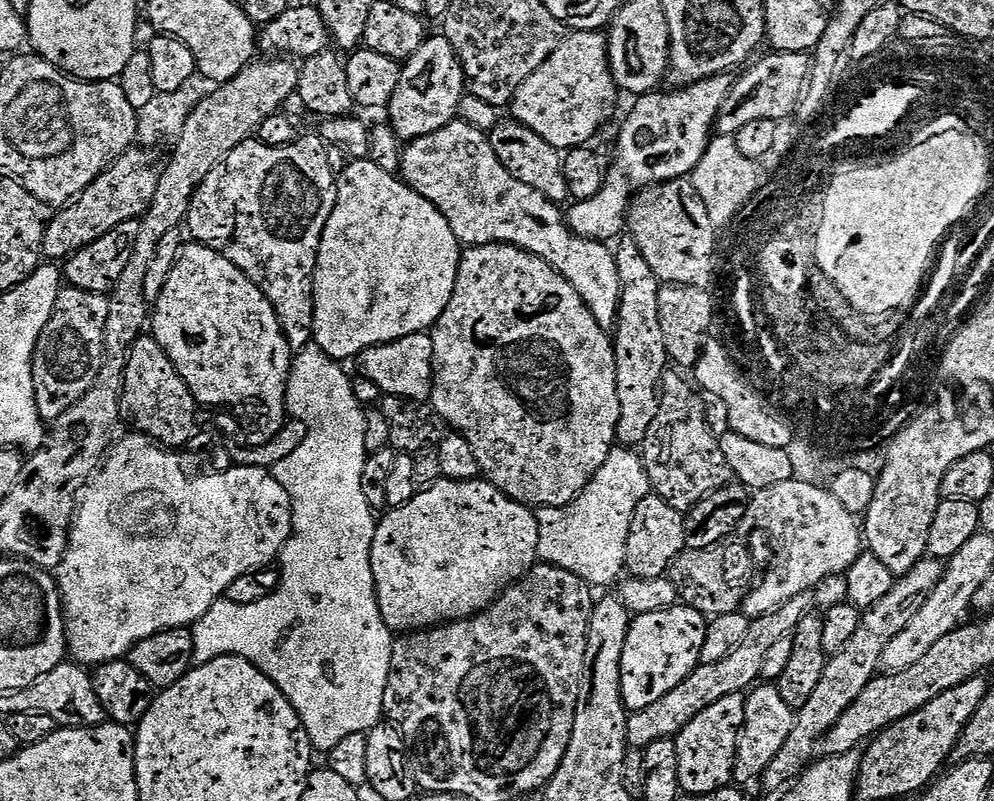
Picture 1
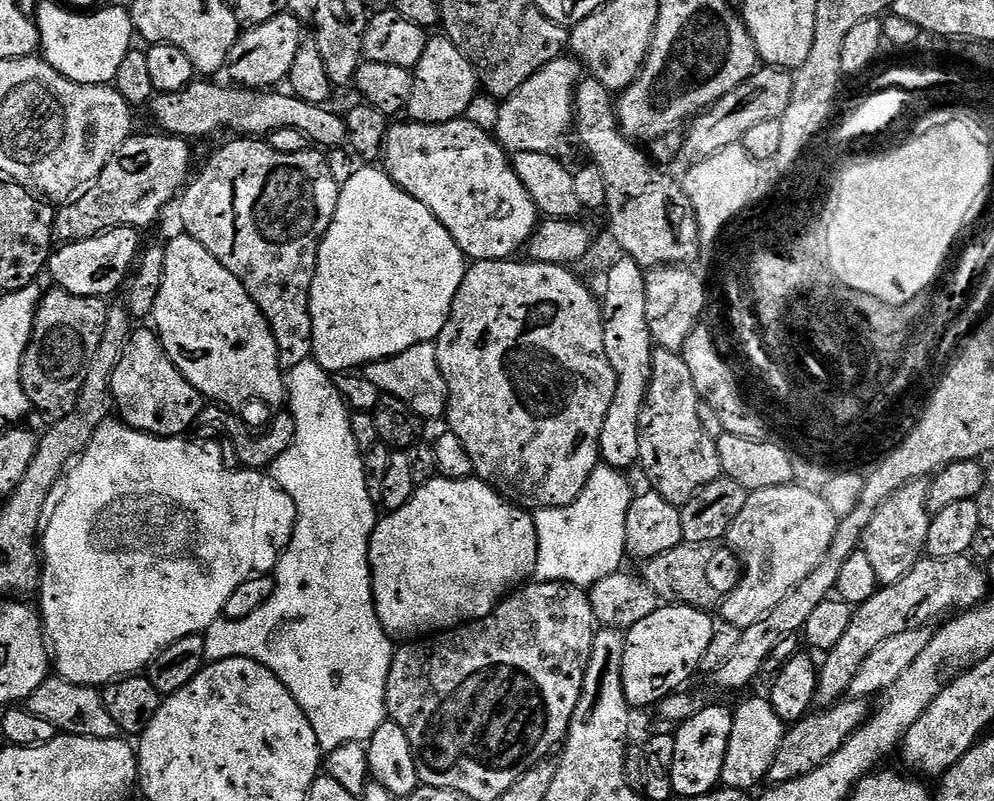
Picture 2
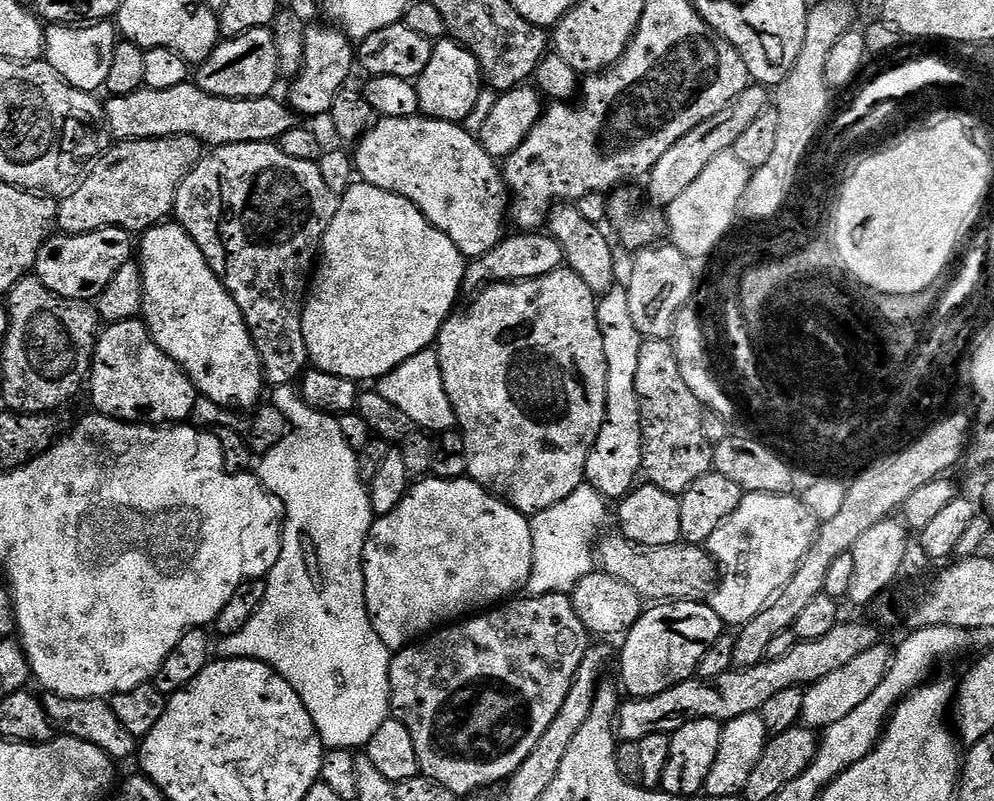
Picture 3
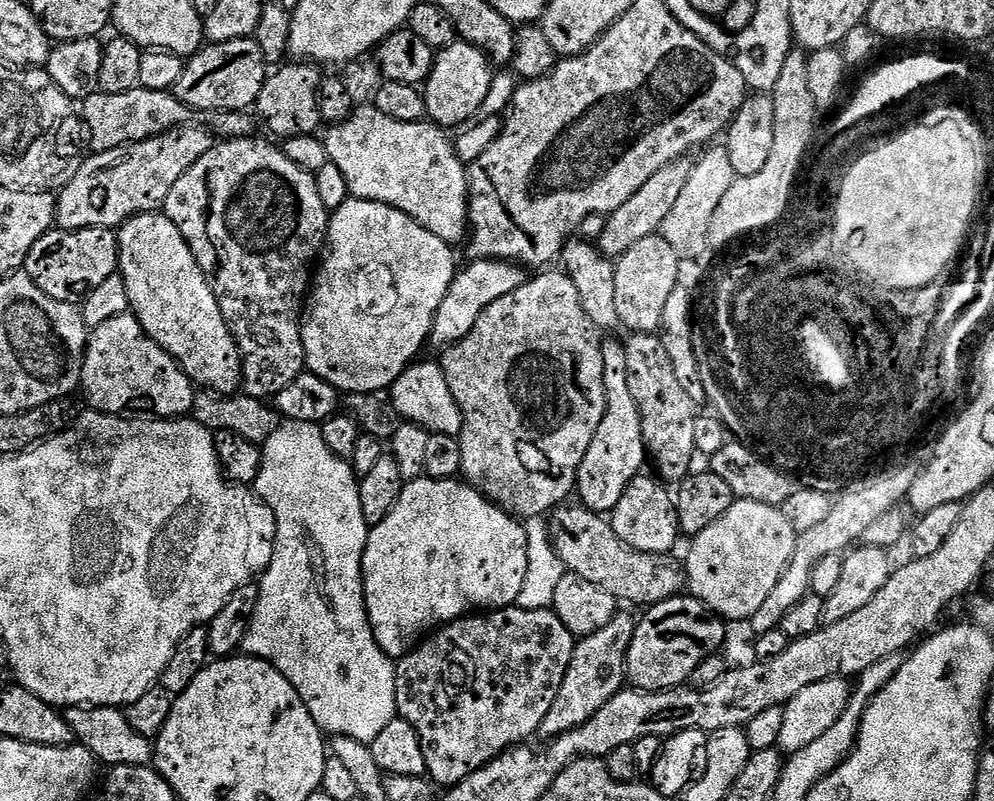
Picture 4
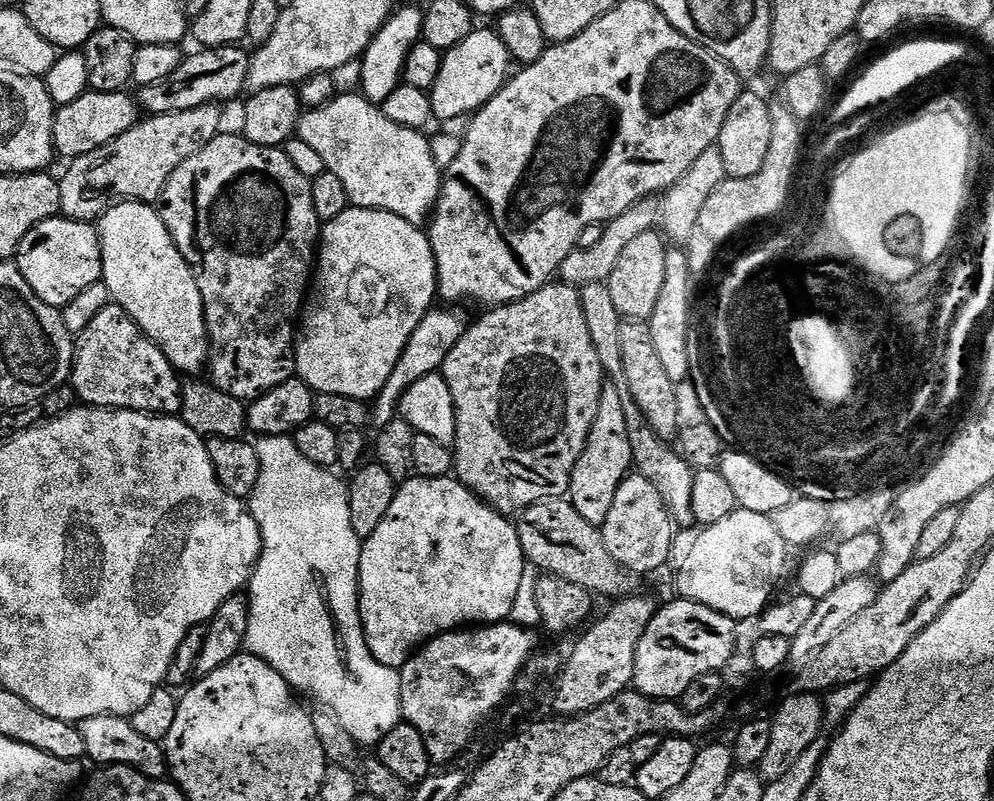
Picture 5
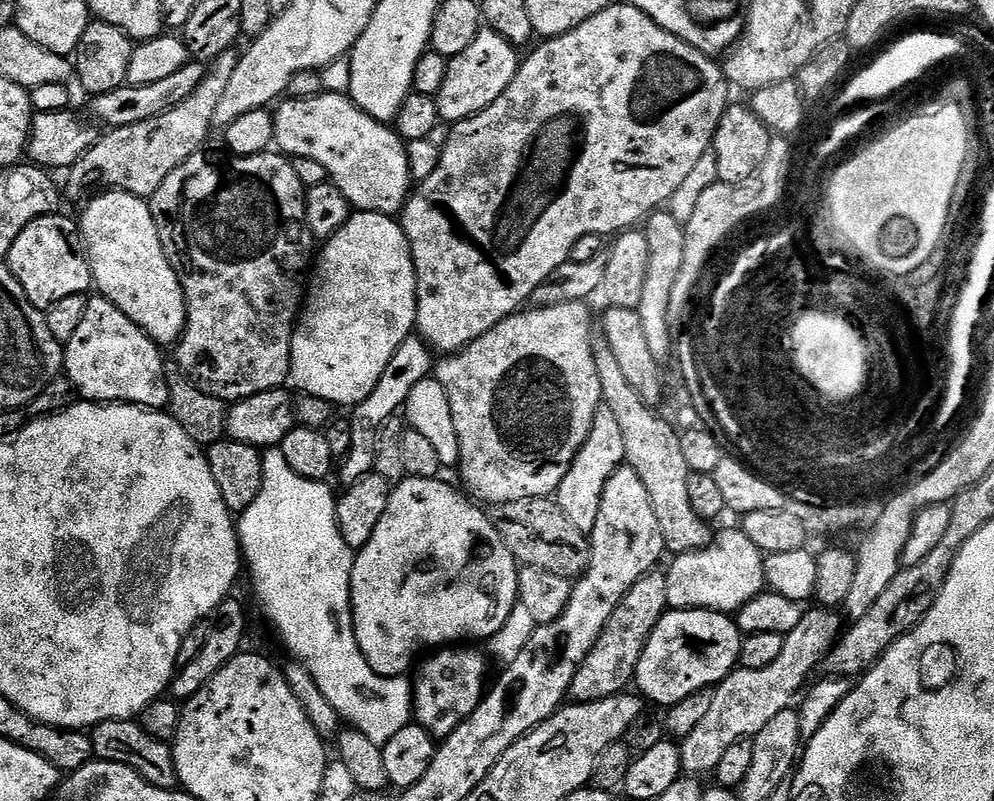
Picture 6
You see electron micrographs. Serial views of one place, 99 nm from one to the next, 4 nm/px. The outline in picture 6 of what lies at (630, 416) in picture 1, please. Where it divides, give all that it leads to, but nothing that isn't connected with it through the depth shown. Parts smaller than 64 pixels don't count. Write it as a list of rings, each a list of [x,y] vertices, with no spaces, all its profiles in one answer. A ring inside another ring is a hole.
[[[600,403],[586,442],[578,450],[566,478],[562,478],[554,494],[556,505],[578,530],[586,534],[594,530],[594,522],[598,522],[598,510],[602,510],[602,494],[606,494],[606,482],[610,482],[610,478],[622,467],[625,454],[626,445],[618,421],[610,411],[610,406]]]

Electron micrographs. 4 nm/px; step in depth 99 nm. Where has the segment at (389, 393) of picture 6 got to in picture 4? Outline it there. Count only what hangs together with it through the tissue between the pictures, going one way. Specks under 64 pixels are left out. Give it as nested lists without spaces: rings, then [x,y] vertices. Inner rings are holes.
[[[473,259],[459,269],[450,282],[450,290],[446,290],[446,298],[442,298],[442,306],[438,306],[438,314],[434,314],[434,326],[430,337],[431,347],[447,350],[453,344],[462,342],[466,334],[478,322],[478,318],[486,310],[486,306],[494,306],[498,298],[506,298],[513,290],[518,290],[530,278],[529,273],[521,265],[510,260],[477,260]]]

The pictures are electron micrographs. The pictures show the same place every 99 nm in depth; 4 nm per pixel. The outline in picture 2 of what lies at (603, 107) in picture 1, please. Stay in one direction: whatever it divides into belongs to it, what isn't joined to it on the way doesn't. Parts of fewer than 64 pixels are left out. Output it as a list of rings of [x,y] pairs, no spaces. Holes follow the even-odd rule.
[[[561,58],[542,66],[538,74],[534,74],[521,86],[514,95],[508,97],[499,105],[498,122],[494,131],[494,139],[505,152],[547,152],[553,151],[552,147],[567,134],[568,128],[574,124],[574,109],[576,106],[576,88],[582,79],[582,65],[575,58]]]

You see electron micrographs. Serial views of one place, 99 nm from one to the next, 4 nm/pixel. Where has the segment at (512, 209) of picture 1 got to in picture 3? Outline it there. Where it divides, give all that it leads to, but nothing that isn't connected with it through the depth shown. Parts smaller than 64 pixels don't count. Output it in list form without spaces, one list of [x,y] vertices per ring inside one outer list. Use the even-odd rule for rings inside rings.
[[[423,114],[411,116],[410,118],[377,119],[376,125],[363,136],[359,144],[355,145],[354,163],[356,165],[356,176],[363,183],[369,184],[370,186],[378,186],[382,190],[393,192],[402,198],[406,198],[434,227],[442,230],[442,234],[446,234],[450,238],[450,242],[454,242],[454,246],[458,246],[458,250],[469,261],[477,260],[482,254],[494,250],[494,246],[498,246],[498,242],[504,239],[506,235],[504,219],[507,221],[510,216],[510,193],[507,184],[504,183],[501,165],[481,146],[479,139],[466,131],[460,124],[451,124],[445,120],[430,120]]]

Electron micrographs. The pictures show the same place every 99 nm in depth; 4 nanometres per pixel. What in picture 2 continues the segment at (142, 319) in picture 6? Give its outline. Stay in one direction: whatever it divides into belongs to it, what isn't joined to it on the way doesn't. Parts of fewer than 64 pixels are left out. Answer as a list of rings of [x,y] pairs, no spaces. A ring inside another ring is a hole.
[[[187,234],[179,235],[163,245],[162,286],[150,317],[154,331],[170,362],[174,362],[182,378],[186,378],[194,390],[203,394],[205,401],[217,400],[229,408],[231,415],[239,416],[249,429],[263,429],[280,415],[286,404],[286,376],[280,367],[272,331],[241,280],[234,278],[202,242]]]

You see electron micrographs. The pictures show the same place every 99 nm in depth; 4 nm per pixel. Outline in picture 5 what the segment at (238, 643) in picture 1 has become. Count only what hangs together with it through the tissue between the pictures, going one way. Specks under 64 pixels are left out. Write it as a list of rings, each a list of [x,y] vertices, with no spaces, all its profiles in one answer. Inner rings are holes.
[[[291,435],[286,436],[261,436],[255,441],[256,453],[260,459],[260,473],[258,482],[254,486],[246,507],[251,512],[254,522],[260,527],[262,538],[262,550],[256,563],[256,569],[252,571],[252,578],[246,585],[246,595],[250,606],[250,626],[246,626],[246,642],[244,652],[250,656],[257,656],[265,660],[270,667],[278,670],[282,678],[297,693],[309,692],[317,701],[317,705],[334,710],[340,721],[346,726],[347,732],[353,736],[356,743],[361,746],[379,746],[382,738],[394,730],[402,722],[400,714],[400,673],[390,666],[382,666],[374,654],[370,654],[370,646],[366,646],[364,627],[360,617],[360,545],[362,537],[354,534],[354,525],[350,522],[350,502],[348,501],[348,484],[340,481],[341,477],[335,471],[320,468],[302,454],[302,450],[296,445]]]

